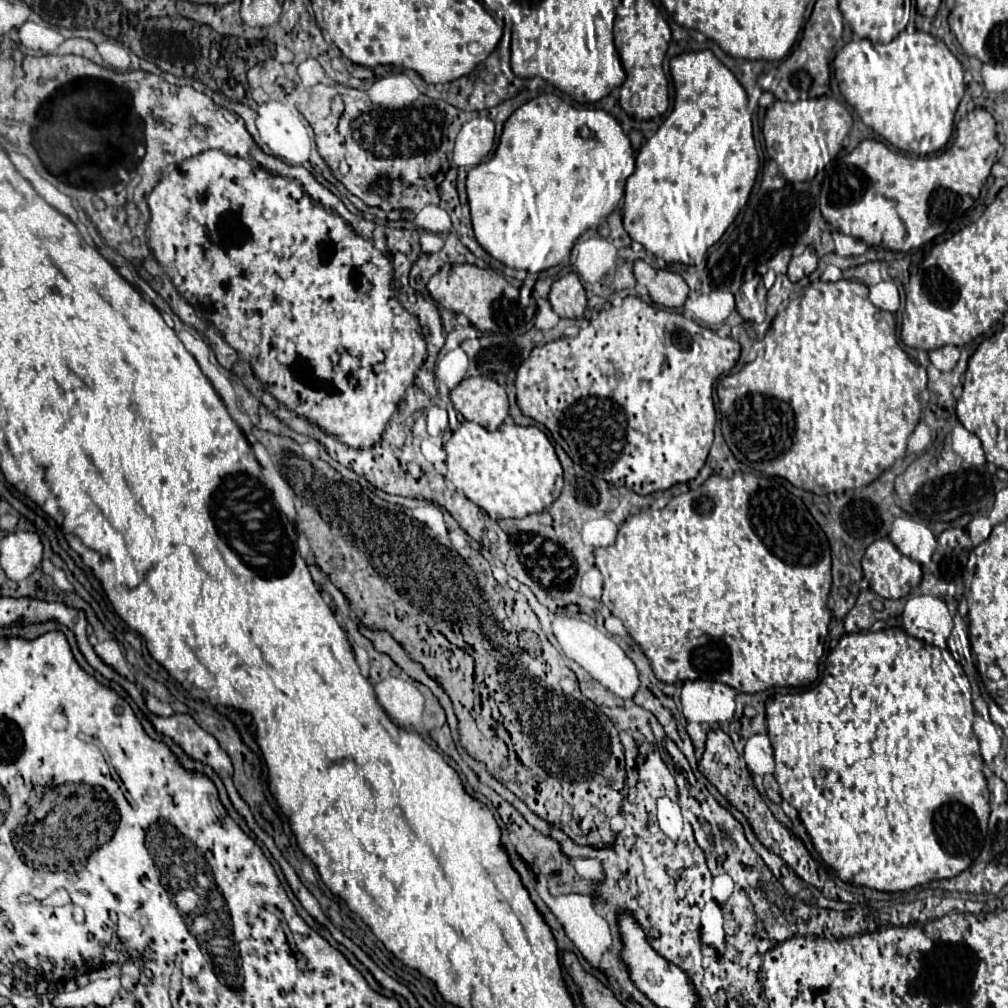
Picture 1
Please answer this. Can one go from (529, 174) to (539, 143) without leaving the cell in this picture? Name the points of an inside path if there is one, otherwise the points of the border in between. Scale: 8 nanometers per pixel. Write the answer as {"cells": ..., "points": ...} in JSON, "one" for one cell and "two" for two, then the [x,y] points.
{"cells":"one","points":[[541,164]]}

